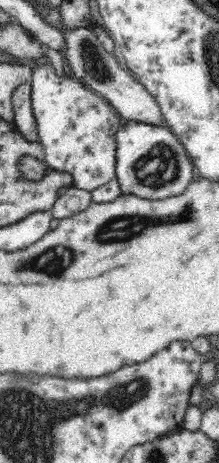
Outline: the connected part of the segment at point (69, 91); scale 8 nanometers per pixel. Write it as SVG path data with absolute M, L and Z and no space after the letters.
M49 61L32 69L30 84L37 130L49 168L69 173L77 188L90 193L117 178L117 135L122 125L116 109L77 79L57 76Z

